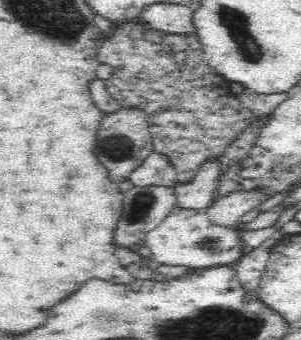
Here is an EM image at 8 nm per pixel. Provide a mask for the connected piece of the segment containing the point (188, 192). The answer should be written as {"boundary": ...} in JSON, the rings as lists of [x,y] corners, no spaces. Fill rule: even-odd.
{"boundary":[[[217,161],[204,164],[197,173],[193,184],[176,185],[172,187],[173,205],[182,209],[203,209],[212,204],[211,192],[216,187],[218,178]]]}

